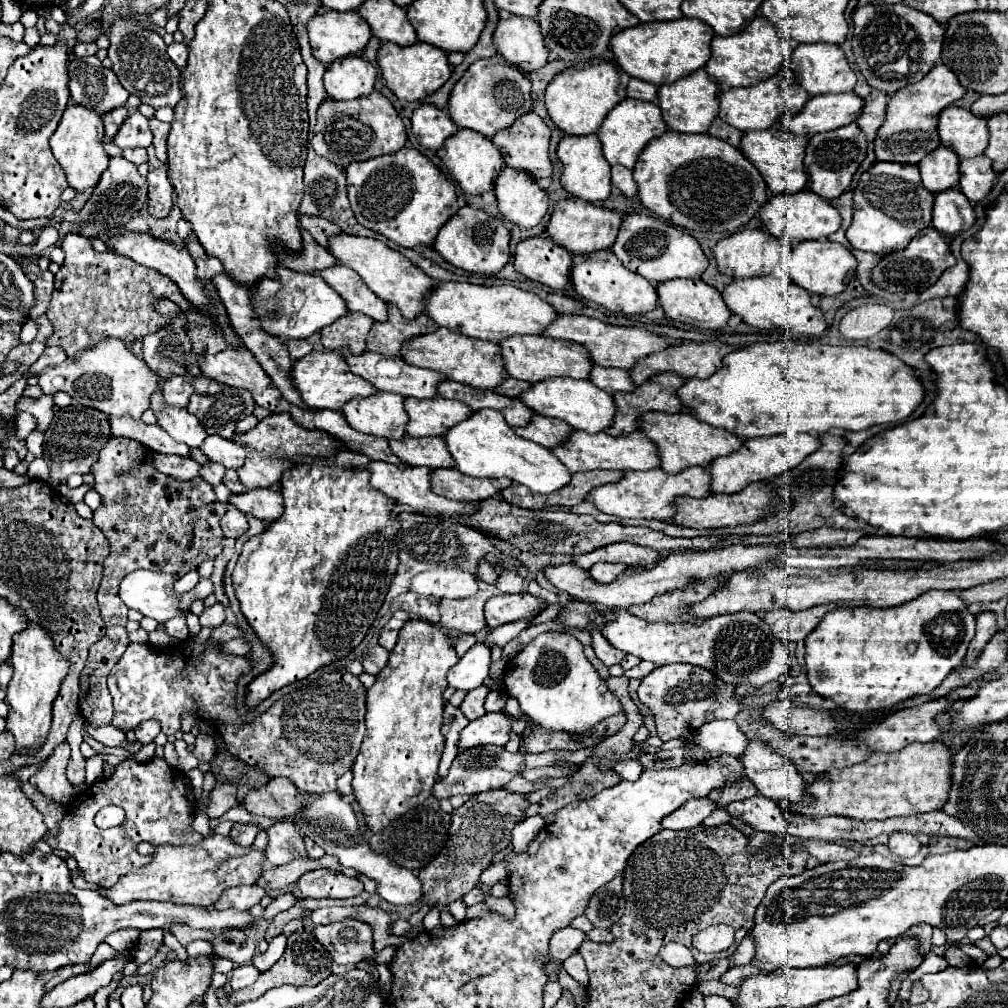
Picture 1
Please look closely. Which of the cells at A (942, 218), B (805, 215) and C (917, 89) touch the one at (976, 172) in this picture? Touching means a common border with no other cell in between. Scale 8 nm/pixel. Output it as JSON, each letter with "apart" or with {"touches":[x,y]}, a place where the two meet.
{"A":{"touches":[964,195]},"B":"apart","C":"apart"}

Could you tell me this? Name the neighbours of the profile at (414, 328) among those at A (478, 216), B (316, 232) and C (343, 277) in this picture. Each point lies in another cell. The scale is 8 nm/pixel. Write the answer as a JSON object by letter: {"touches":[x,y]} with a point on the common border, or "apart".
{"A":"apart","B":"apart","C":{"touches":[387,315]}}

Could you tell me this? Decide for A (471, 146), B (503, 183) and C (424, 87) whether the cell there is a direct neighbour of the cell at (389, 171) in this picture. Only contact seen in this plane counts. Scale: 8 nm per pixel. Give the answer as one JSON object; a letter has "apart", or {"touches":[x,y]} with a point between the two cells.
{"A":{"touches":[450,178]},"B":"apart","C":"apart"}

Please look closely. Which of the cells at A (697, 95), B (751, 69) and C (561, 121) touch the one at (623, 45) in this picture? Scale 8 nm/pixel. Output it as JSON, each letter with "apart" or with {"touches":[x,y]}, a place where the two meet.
{"A":{"touches":[681,77]},"B":{"touches":[710,51]},"C":{"touches":[623,69]}}

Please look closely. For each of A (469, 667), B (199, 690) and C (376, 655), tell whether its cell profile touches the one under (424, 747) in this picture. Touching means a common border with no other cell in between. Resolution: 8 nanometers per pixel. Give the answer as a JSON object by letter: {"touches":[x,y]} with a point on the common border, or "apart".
{"A":{"touches":[449,670]},"B":{"touches":[365,729]},"C":{"touches":[386,665]}}

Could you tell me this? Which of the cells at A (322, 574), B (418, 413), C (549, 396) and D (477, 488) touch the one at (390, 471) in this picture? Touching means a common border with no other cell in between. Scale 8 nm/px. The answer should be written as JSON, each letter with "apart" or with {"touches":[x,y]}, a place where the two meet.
{"A":{"touches":[375,488]},"B":"apart","C":"apart","D":{"touches":[443,496]}}

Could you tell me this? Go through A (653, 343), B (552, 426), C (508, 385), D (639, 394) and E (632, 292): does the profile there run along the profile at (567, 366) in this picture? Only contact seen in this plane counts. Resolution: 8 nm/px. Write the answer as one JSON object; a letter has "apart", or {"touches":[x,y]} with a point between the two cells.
{"A":{"touches":[571,341]},"B":"apart","C":{"touches":[519,379]},"D":"apart","E":"apart"}

